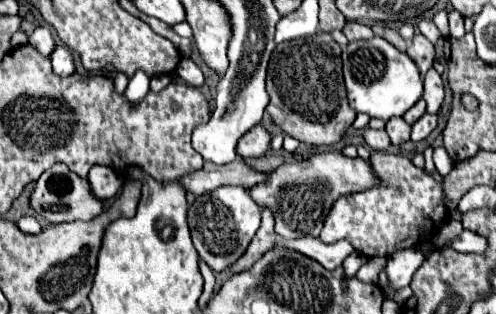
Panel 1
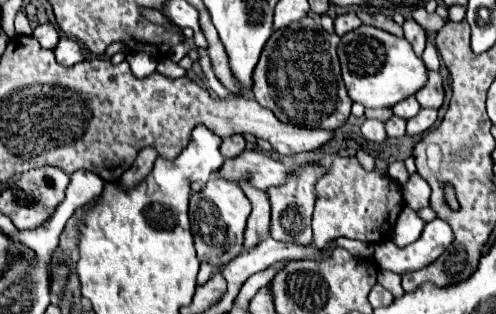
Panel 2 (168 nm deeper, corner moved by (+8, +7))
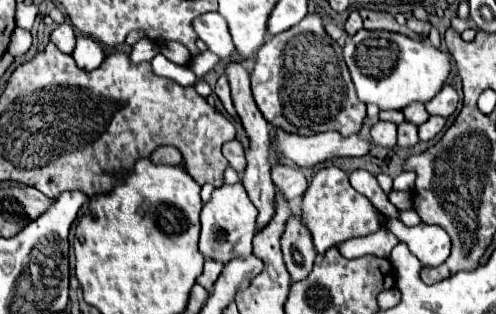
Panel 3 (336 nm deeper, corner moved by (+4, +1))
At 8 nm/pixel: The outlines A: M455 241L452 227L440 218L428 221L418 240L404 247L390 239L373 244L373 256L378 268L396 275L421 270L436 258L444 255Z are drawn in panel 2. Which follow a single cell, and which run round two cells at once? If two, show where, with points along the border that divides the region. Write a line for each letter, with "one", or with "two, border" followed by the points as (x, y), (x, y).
A: one

